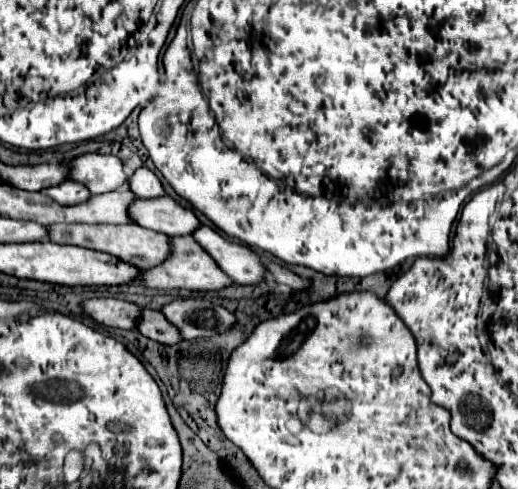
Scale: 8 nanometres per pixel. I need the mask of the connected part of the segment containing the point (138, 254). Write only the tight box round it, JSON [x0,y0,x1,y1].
[49,224,171,270]

